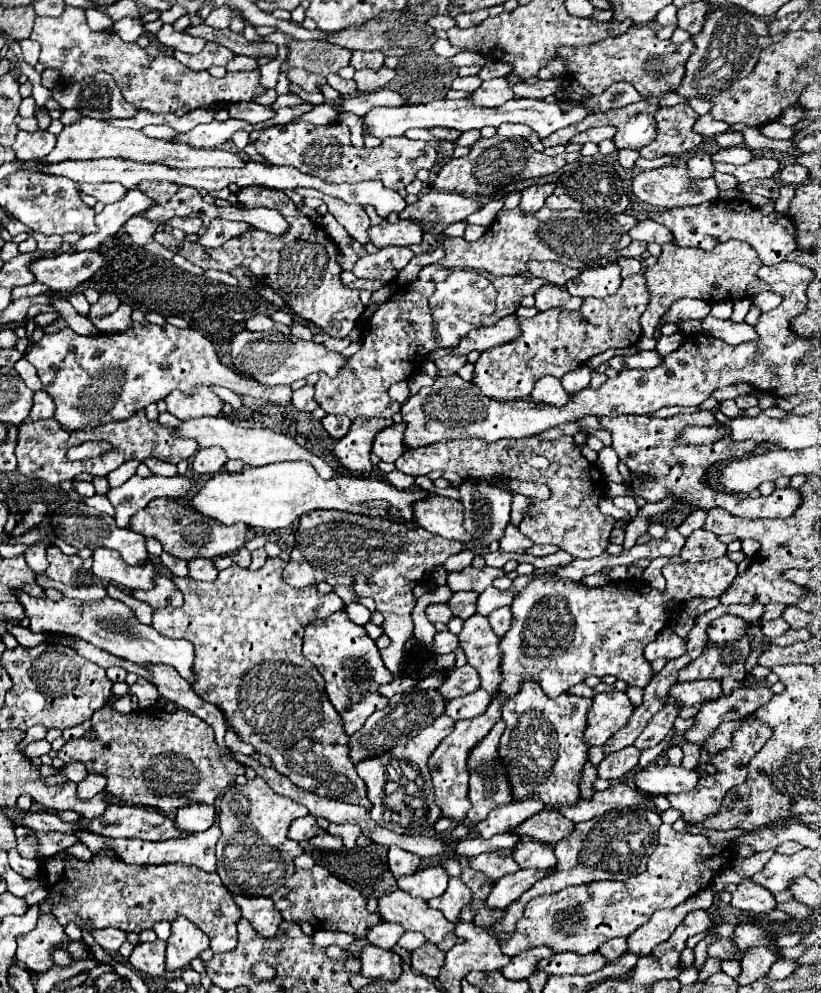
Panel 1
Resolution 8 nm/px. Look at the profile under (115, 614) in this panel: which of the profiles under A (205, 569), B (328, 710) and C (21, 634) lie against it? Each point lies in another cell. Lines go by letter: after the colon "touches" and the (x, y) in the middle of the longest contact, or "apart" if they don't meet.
A: apart
B: touches (183, 639)
C: touches (37, 632)

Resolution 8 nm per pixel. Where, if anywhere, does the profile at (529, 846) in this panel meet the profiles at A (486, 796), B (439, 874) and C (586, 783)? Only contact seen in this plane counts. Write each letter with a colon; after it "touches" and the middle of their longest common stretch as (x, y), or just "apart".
A: apart
B: apart
C: apart

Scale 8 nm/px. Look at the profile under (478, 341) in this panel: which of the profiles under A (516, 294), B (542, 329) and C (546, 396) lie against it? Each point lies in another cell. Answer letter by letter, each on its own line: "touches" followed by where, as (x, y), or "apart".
A: touches (498, 319)
B: touches (506, 341)
C: apart

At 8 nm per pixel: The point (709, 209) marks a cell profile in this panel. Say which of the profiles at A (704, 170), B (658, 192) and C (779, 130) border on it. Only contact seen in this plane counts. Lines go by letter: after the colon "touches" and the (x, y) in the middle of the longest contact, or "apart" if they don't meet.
A: apart
B: touches (687, 206)
C: apart

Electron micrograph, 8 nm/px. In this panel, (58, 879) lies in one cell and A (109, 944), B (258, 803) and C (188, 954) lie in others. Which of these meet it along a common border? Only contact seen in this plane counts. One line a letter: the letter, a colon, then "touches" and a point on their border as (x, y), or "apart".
A: touches (109, 927)
B: touches (222, 882)
C: touches (195, 925)

